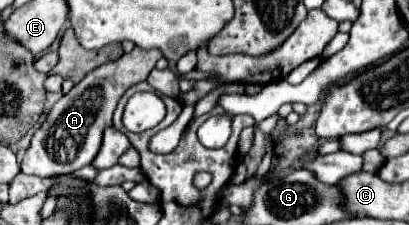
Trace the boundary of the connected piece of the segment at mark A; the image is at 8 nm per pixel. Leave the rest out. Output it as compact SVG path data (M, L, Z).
M136 46L132 52L124 54L122 58L108 62L106 66L100 66L98 70L86 74L82 82L78 82L68 94L64 94L52 106L46 120L32 136L30 148L26 150L22 160L22 172L32 176L58 176L58 174L70 174L72 170L90 164L100 150L104 128L112 126L112 112L118 100L130 86L146 80L150 70L156 66L160 58L162 52L158 48L140 50Z

